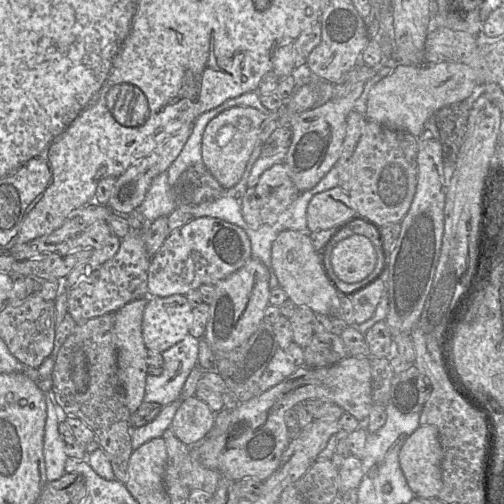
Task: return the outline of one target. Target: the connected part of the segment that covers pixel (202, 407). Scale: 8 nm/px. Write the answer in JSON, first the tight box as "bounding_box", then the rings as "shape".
{"bounding_box":[170,396,216,446],"shape":[[[192,396],[182,401],[170,427],[182,443],[197,446],[213,428],[216,413],[204,401]]]}

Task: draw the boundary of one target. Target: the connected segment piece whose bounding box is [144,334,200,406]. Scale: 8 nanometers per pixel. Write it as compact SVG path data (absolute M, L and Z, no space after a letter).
M191 334L162 352L164 370L159 376L147 375L144 402L166 406L179 399L183 385L198 365L199 339Z

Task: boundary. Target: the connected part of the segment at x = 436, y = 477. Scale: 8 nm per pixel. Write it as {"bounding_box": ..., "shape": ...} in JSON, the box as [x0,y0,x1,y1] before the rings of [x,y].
{"bounding_box":[399,425,442,498],"shape":[[[420,425],[403,444],[399,463],[416,497],[437,498],[442,488],[438,429],[433,425]]]}

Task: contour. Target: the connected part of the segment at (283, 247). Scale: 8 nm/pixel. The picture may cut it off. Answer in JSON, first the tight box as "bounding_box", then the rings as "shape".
{"bounding_box":[272,230,339,316],"shape":[[[295,230],[280,232],[272,245],[272,267],[288,299],[296,307],[308,307],[316,314],[338,316],[339,298],[322,264],[320,254],[314,249],[310,233]]]}

